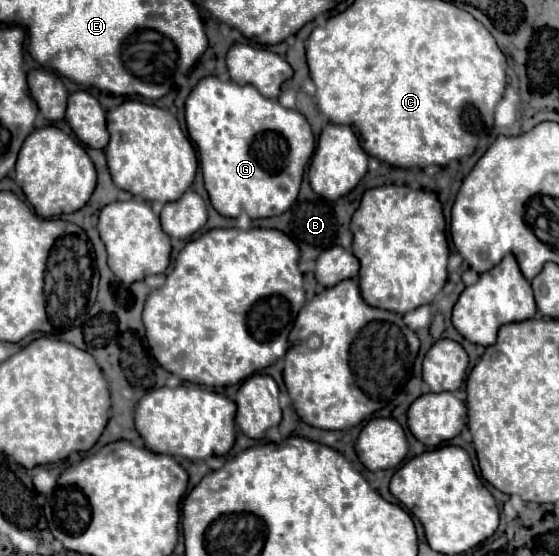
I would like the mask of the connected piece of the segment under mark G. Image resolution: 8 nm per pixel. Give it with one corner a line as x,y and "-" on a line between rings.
203,77
195,87
193,91
189,93
187,101
185,101
185,119
187,127
187,135
191,139
191,143
195,145
197,153
199,153
199,163
201,163
201,171
203,171
203,181
205,181
205,189
209,193
209,199
211,199
211,205
217,209
217,213
221,213
223,217
239,217
239,213
247,213
251,219
263,219
263,217
275,217
275,215
281,215
285,213
297,199
297,193
299,193
299,185
301,185
305,169
311,161
311,155
313,155
313,149
315,149
315,137
313,137
313,131
311,131
311,125
307,123
307,119
299,113
299,111
293,111
293,109
285,109
283,105
279,105
279,101
275,99
267,99
263,97
253,85
237,85
233,81
219,81
217,77

